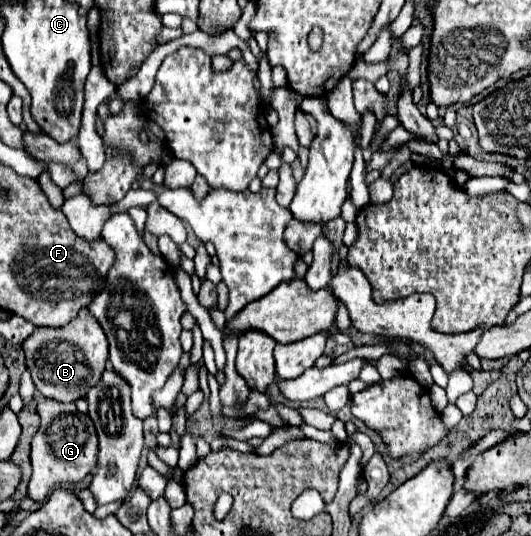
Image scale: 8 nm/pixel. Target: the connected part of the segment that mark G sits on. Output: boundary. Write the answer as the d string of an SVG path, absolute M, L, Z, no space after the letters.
M41 400L37 412L41 416L41 426L31 442L33 476L29 480L29 496L35 502L43 502L53 488L61 484L79 482L97 466L99 438L89 414L79 412L75 404Z

